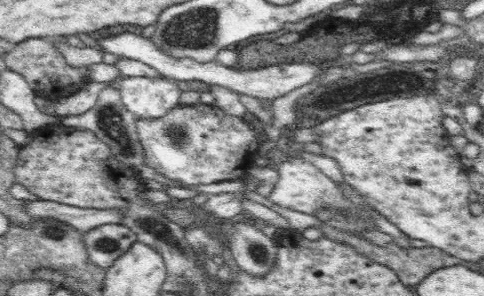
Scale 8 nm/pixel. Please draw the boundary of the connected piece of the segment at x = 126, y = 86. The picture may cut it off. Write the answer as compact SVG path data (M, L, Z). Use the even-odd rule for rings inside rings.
M160 75L155 77L126 77L125 79L119 77L113 84L121 94L123 103L127 109L139 117L163 117L170 109L173 109L179 104L179 97L183 90L179 88L178 81L173 78L167 78Z

